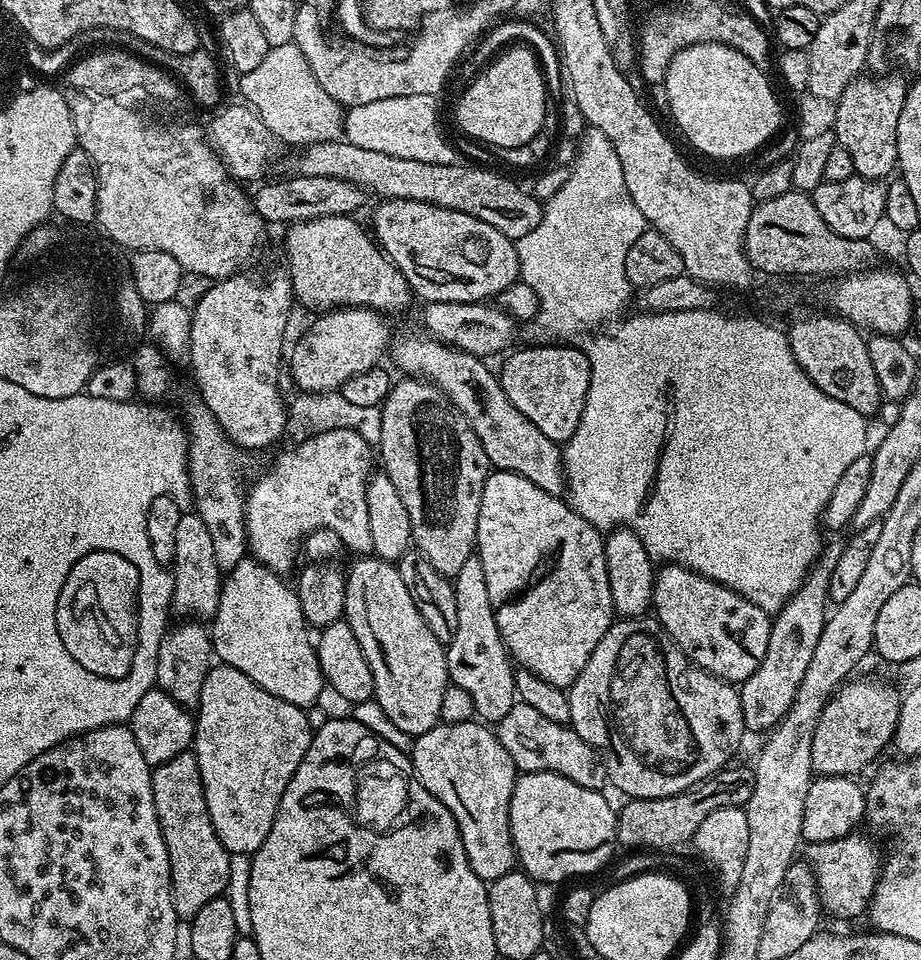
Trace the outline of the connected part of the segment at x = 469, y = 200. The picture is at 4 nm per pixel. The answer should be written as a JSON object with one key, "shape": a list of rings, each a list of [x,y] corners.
{"shape":[[[343,138],[307,145],[296,160],[295,171],[314,178],[342,178],[370,191],[376,198],[385,200],[413,200],[442,206],[446,210],[458,210],[474,218],[482,218],[513,242],[526,238],[534,226],[544,217],[541,201],[531,191],[519,188],[508,176],[492,168],[479,168],[476,164],[435,164],[414,162],[414,158],[394,158],[394,154],[382,154],[379,150],[366,150],[354,146]]]}

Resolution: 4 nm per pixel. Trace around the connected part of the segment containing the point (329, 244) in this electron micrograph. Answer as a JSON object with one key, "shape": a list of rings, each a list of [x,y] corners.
{"shape":[[[323,216],[313,220],[293,223],[284,236],[284,256],[288,259],[286,271],[292,283],[292,294],[308,308],[335,310],[337,308],[370,308],[373,312],[389,314],[400,312],[411,300],[414,293],[406,278],[384,255],[379,244],[352,216]]]}

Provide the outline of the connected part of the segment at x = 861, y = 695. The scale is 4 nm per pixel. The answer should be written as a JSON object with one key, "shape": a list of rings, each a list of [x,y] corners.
{"shape":[[[849,679],[832,693],[832,699],[822,710],[816,720],[814,738],[810,746],[813,773],[820,776],[850,776],[855,777],[884,747],[893,743],[896,735],[896,723],[900,717],[902,692],[884,680]]]}

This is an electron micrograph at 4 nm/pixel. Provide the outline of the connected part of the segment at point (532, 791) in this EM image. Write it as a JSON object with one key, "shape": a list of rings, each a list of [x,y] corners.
{"shape":[[[553,772],[517,775],[514,794],[510,798],[510,834],[519,867],[541,885],[560,884],[567,876],[584,876],[587,872],[598,871],[611,858],[616,844],[618,812],[608,805],[604,794],[595,788],[578,786],[570,782],[570,778],[562,778],[562,774]]]}

